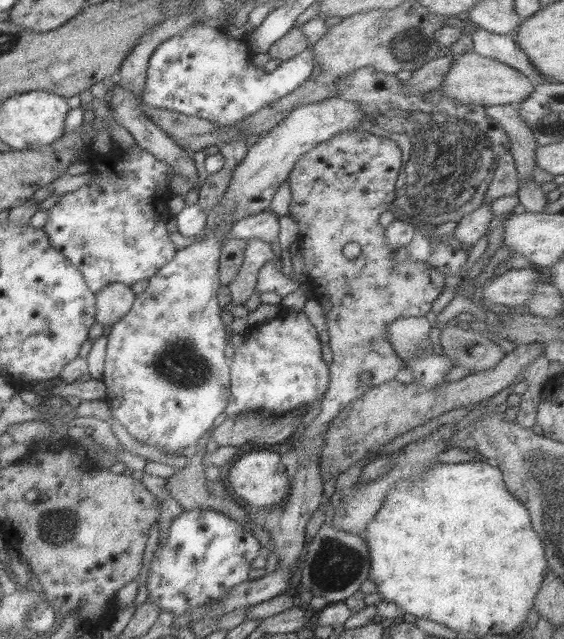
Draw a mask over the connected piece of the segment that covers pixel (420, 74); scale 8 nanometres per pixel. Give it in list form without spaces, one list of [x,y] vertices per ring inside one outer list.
[[[454,55],[436,57],[429,62],[425,62],[422,67],[411,72],[411,78],[404,82],[406,94],[424,93],[439,88],[445,79],[445,72],[451,68],[451,60]]]

